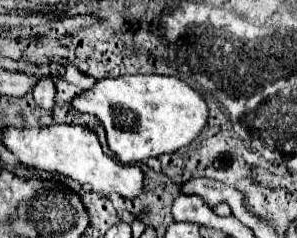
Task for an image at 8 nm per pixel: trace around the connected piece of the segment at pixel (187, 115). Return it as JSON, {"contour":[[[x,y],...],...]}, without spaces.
{"contour":[[[120,76],[98,80],[92,92],[72,100],[82,114],[94,114],[108,136],[114,156],[124,162],[142,162],[190,146],[208,122],[208,106],[202,92],[174,76]]]}

